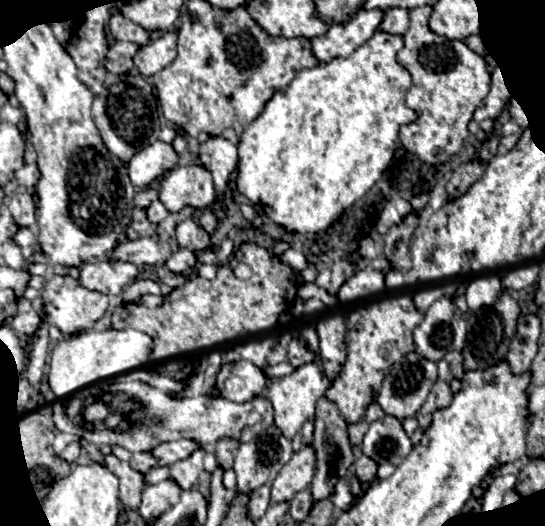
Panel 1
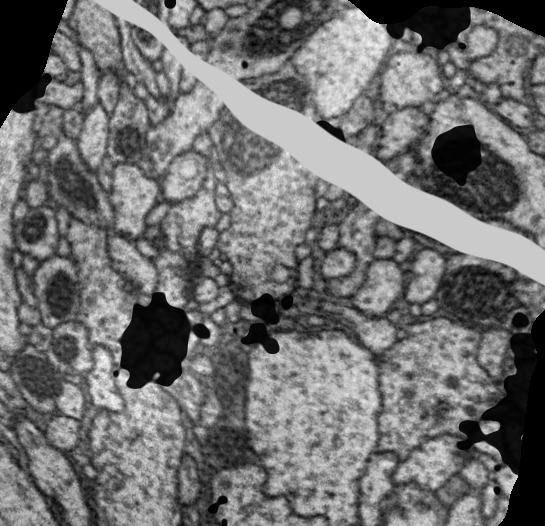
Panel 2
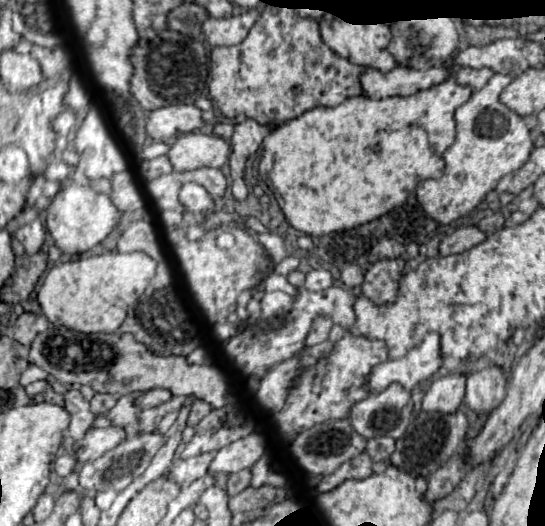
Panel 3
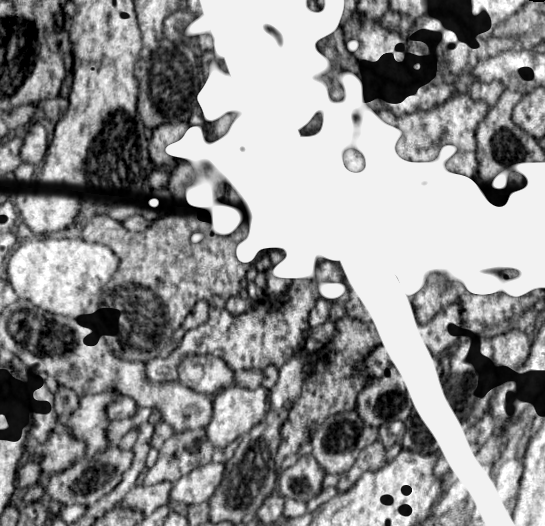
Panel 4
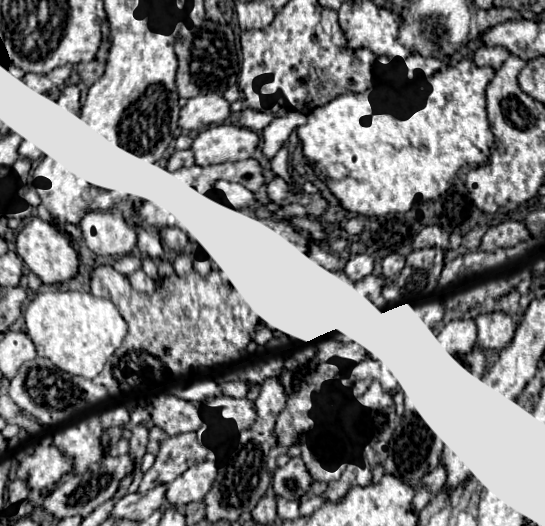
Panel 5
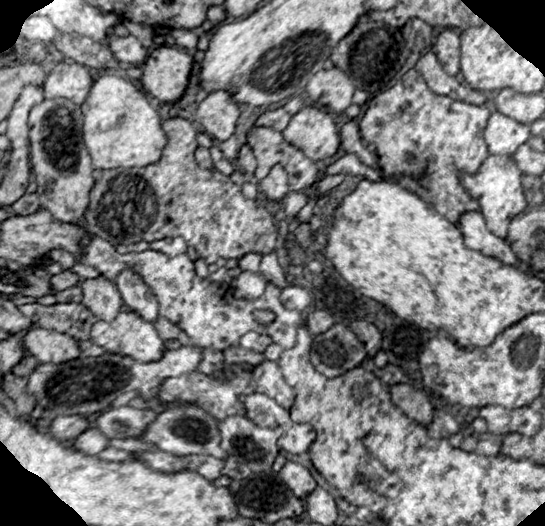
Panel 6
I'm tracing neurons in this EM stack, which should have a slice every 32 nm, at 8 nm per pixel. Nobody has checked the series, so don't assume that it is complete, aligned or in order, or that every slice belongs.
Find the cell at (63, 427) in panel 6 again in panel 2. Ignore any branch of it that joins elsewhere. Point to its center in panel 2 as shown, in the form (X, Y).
(35, 194)

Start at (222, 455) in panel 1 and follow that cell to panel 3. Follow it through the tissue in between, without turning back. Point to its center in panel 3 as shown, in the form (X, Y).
(198, 410)

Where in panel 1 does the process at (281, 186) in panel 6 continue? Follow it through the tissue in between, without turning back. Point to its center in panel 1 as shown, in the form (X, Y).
(191, 237)

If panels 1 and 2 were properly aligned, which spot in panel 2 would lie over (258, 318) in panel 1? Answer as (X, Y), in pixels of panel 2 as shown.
(243, 251)

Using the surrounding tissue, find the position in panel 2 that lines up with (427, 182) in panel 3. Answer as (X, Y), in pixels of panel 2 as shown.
(260, 478)

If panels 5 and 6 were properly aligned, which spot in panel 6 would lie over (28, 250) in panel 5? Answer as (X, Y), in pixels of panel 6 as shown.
(158, 61)

